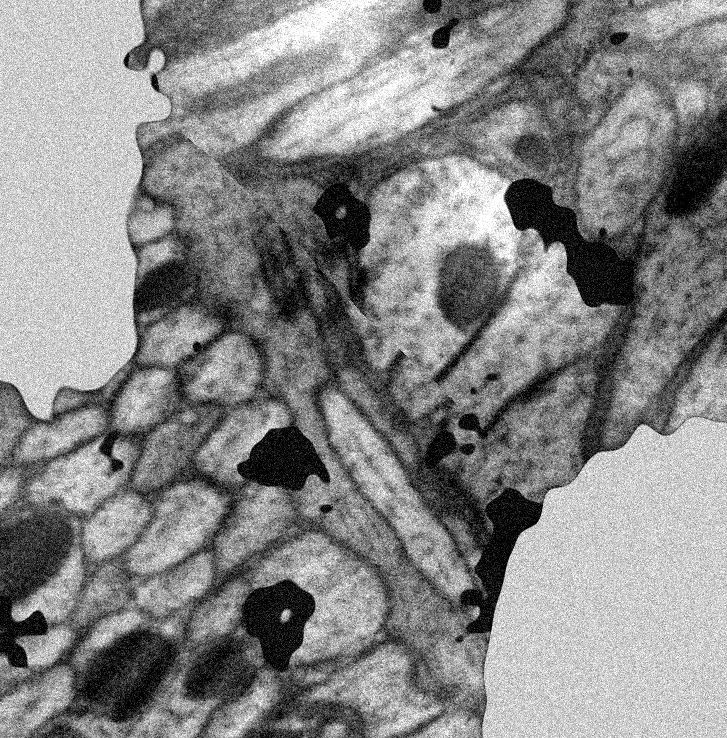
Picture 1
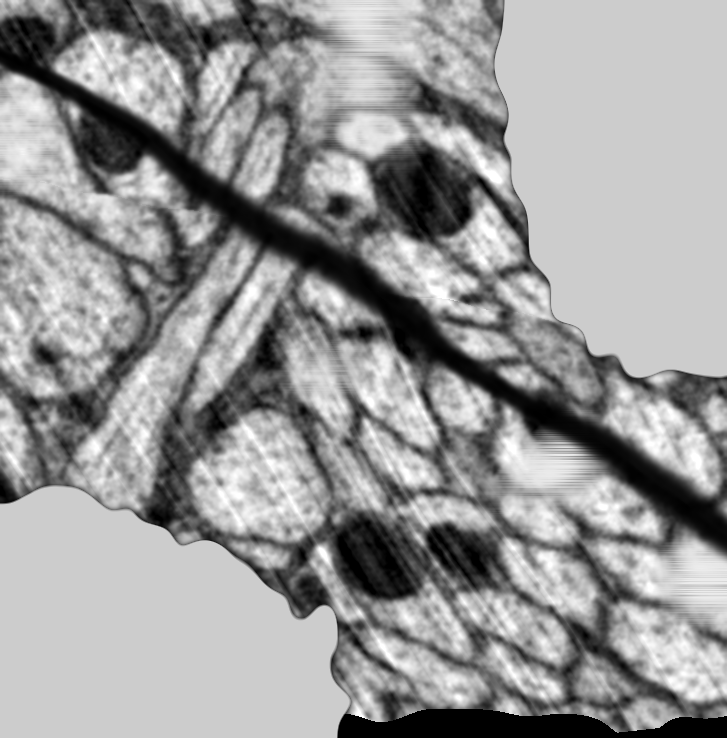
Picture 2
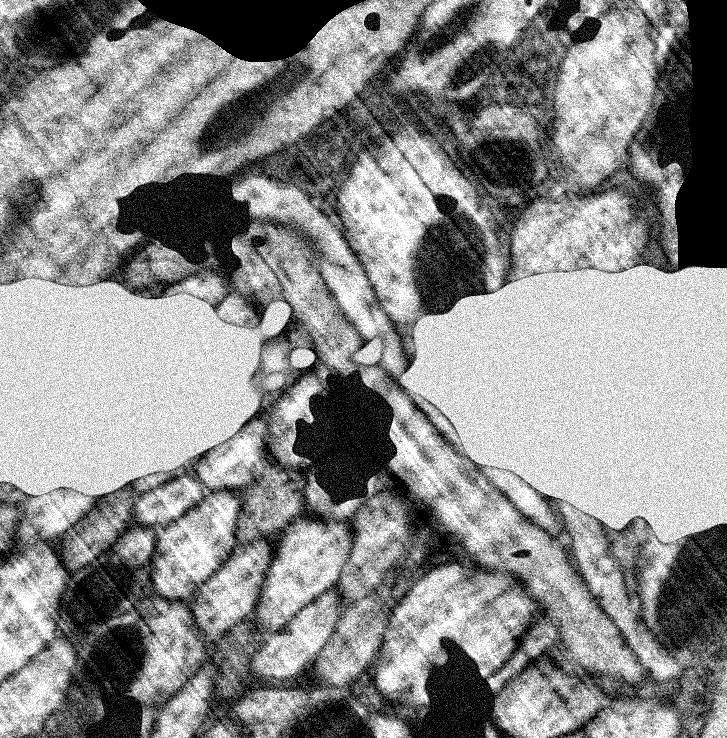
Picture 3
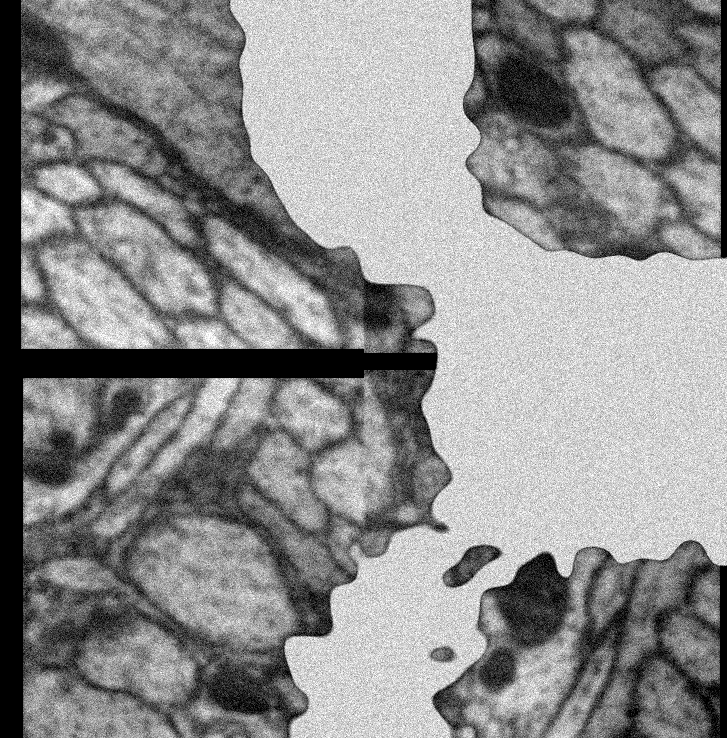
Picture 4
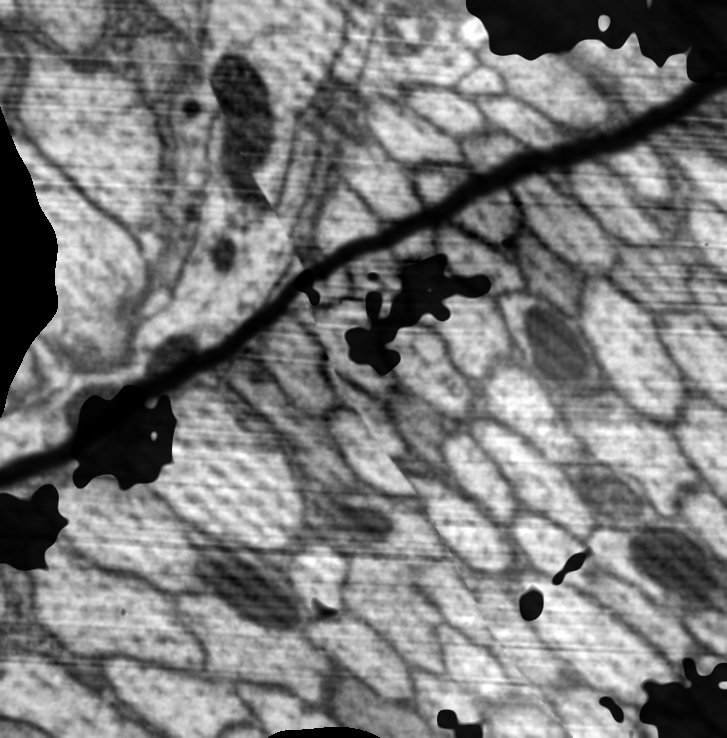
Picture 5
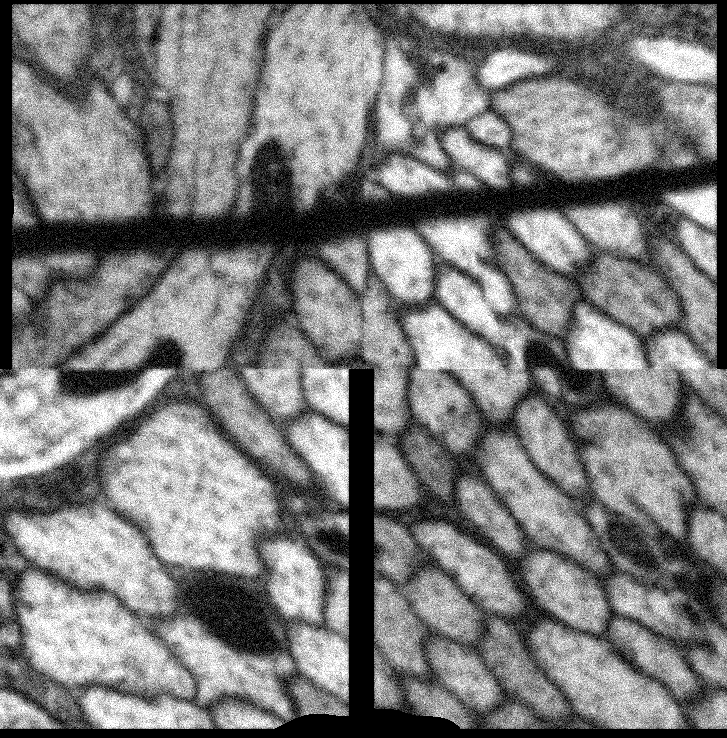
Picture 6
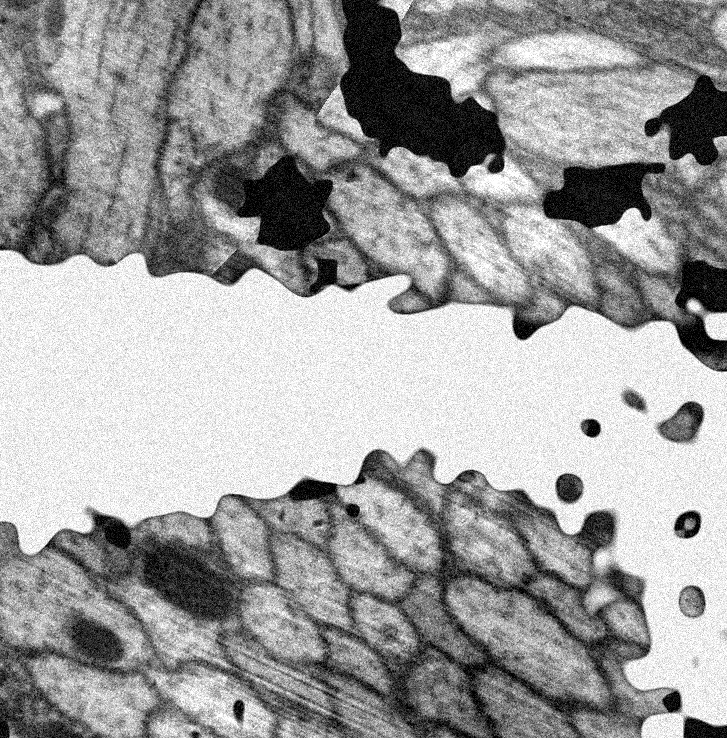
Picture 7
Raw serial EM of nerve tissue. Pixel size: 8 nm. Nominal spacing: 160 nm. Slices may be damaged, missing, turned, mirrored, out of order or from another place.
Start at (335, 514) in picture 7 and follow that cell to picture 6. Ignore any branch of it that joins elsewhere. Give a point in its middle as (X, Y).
(436, 599)

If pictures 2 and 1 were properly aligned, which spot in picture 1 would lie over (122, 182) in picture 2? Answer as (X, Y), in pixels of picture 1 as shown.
(471, 335)

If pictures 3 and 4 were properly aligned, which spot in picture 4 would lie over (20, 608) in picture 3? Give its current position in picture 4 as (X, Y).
(645, 121)

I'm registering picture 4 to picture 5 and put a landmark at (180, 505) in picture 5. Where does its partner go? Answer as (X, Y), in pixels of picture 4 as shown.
(148, 601)

